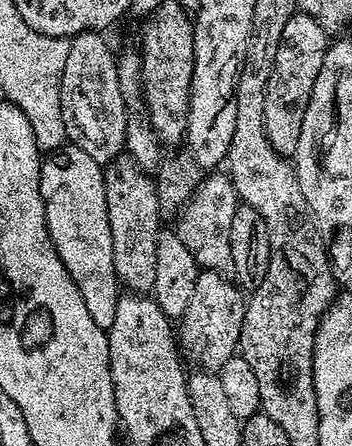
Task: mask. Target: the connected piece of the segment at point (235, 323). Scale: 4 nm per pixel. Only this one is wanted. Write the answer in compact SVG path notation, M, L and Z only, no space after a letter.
M214 270L198 273L195 296L191 296L191 304L179 320L179 346L187 358L189 353L190 360L197 362L193 364L199 364L202 370L217 372L238 353L246 301L236 281L226 275Z

